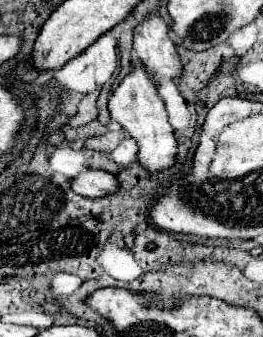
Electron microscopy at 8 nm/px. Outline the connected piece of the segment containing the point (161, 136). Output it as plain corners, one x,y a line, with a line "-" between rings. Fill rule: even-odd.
132,60
132,72
126,74
126,78
122,78
118,88
112,92
108,110
112,120
116,120
138,142
138,148
140,148
138,160
146,170
156,172
174,164
176,140
172,134
172,126
168,122
166,106
158,96
152,74
148,74
148,70
138,60

